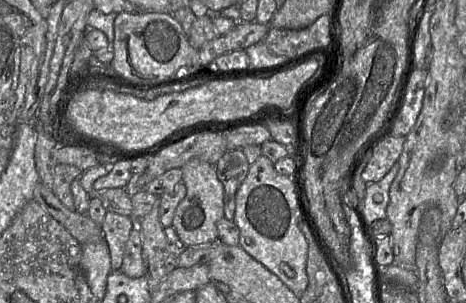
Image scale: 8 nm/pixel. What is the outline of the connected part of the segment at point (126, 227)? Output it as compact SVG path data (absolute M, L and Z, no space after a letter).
M106 212L101 226L103 238L109 247L112 271L120 271L125 245L133 229L133 217Z

